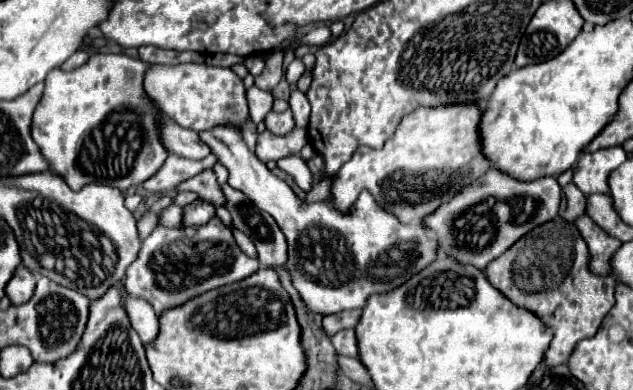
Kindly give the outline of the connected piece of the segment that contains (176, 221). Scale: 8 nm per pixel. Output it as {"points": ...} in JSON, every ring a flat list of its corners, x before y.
{"points":[[172,204,172,206,168,206,160,214,160,224,166,224,166,226,182,226,182,218,184,218,184,210,178,208,176,204]]}

